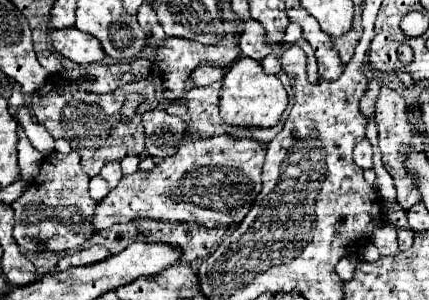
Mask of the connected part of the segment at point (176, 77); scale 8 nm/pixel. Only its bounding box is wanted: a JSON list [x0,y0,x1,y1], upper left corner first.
[155,25,241,99]

